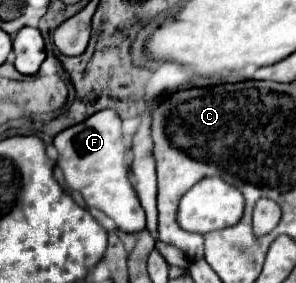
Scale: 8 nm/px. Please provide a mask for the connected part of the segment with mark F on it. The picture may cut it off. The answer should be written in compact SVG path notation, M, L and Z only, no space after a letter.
M100 110L84 122L62 130L54 138L54 146L58 148L58 166L62 166L68 186L84 196L86 206L102 210L119 224L119 230L133 233L133 224L142 224L142 230L146 228L146 214L130 184L130 168L126 166L128 146L122 140L120 124L122 120L114 110Z

